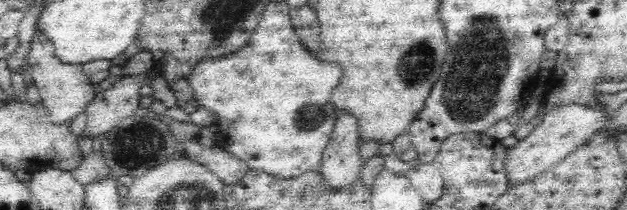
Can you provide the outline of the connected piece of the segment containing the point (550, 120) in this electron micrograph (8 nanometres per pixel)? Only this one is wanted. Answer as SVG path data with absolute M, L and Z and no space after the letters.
M578 104L554 108L544 115L538 126L522 140L510 148L506 148L503 169L510 188L522 184L525 180L533 179L537 174L550 170L568 156L586 137L601 129L609 113L600 112L600 108L590 108Z

